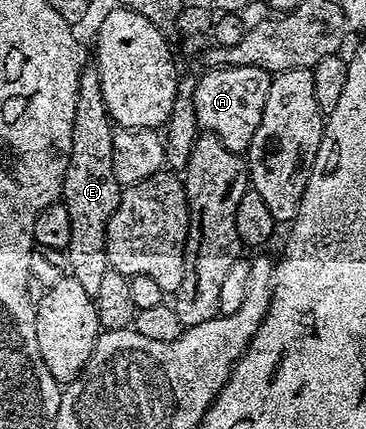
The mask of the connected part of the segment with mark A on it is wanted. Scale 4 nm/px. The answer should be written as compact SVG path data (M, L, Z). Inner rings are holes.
M215 67L205 73L199 78L194 98L199 128L220 137L229 151L246 152L252 137L256 137L256 129L260 129L272 75L258 67Z

